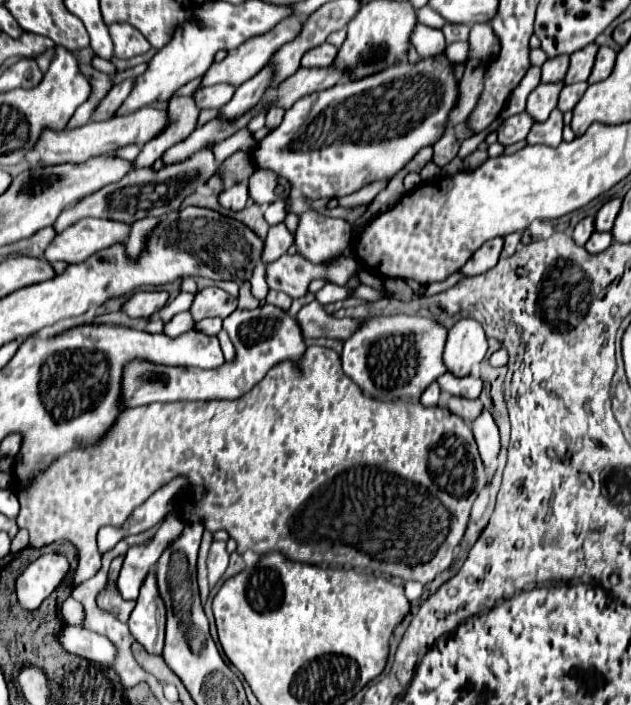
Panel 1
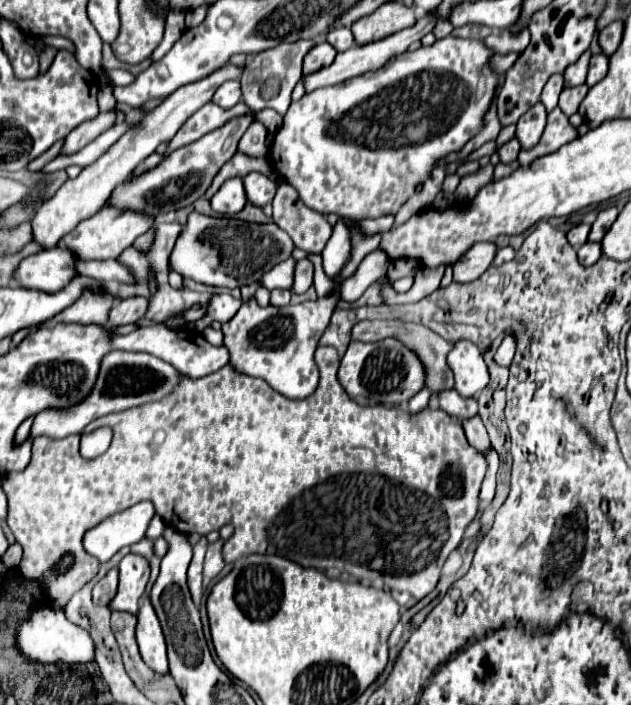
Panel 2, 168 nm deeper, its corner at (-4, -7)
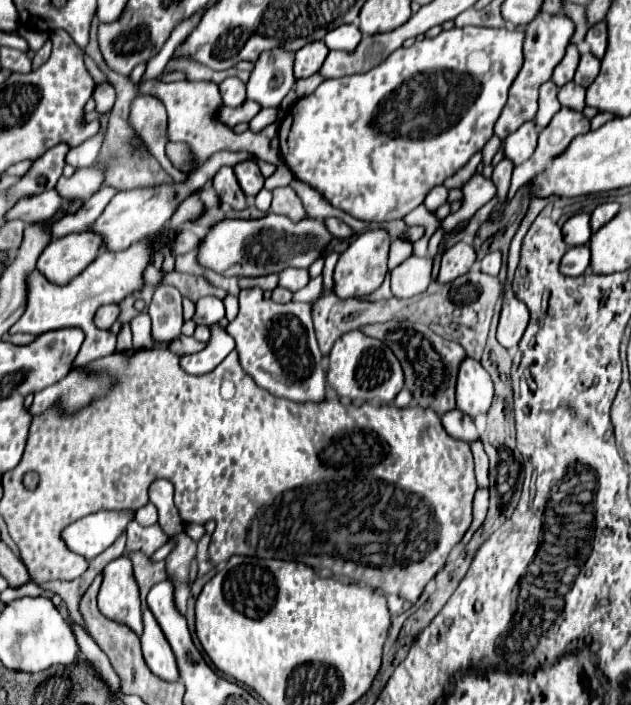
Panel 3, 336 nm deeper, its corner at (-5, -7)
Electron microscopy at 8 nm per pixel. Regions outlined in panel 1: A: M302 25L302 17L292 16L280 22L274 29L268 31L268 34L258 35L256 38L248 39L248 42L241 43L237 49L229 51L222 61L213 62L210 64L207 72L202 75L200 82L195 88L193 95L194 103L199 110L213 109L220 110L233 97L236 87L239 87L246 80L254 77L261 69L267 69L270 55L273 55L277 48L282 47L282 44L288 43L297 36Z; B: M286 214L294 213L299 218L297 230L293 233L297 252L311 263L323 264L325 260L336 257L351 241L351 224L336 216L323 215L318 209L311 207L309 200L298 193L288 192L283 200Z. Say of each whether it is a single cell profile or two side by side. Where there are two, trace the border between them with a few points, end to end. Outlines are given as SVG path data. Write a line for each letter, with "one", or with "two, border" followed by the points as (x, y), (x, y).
A: two, border (235, 88), (228, 82), (221, 82), (205, 86), (195, 92)
B: one

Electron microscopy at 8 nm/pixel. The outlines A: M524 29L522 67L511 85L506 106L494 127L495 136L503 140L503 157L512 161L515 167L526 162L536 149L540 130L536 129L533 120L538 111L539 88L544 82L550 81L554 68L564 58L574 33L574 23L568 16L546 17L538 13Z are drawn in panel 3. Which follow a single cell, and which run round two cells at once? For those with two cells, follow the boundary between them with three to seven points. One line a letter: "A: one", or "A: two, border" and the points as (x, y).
A: two, border (532, 121), (524, 122), (503, 141)

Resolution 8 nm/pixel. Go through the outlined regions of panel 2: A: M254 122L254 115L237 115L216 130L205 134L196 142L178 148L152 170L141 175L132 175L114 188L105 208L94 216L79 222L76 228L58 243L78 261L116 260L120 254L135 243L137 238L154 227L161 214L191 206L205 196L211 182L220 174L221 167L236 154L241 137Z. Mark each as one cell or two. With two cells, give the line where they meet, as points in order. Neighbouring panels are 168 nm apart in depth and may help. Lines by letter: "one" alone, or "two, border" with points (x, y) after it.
A: two, border (105, 208), (114, 207), (141, 212), (156, 220)

